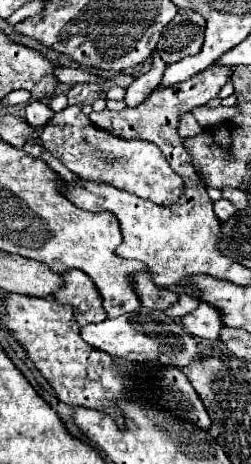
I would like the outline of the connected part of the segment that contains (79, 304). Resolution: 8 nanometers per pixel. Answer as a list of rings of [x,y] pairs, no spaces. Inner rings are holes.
[[[69,271],[63,275],[65,285],[61,291],[55,293],[55,299],[59,303],[67,303],[73,309],[78,308],[79,325],[88,323],[99,323],[107,319],[105,309],[103,309],[103,299],[99,297],[99,291],[95,289],[95,283],[87,273],[83,271]]]

